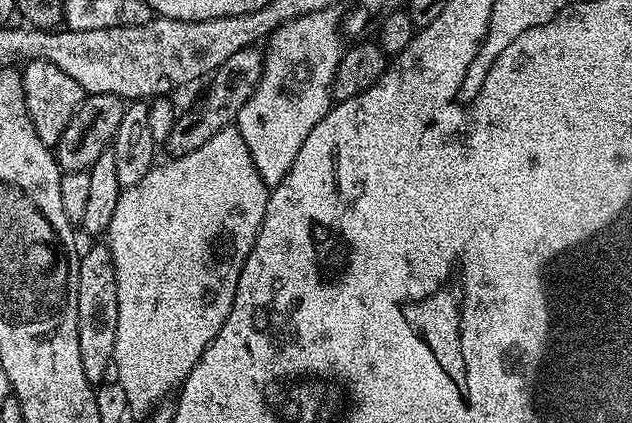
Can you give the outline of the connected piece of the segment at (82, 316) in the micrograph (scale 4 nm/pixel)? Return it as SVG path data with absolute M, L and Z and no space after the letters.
M95 242L91 249L84 251L79 258L79 277L77 278L77 347L81 349L81 366L85 369L85 378L89 378L89 382L92 386L98 386L108 379L107 368L112 367L115 358L115 343L117 342L117 274L115 273L115 267L113 266L113 254L106 243Z

